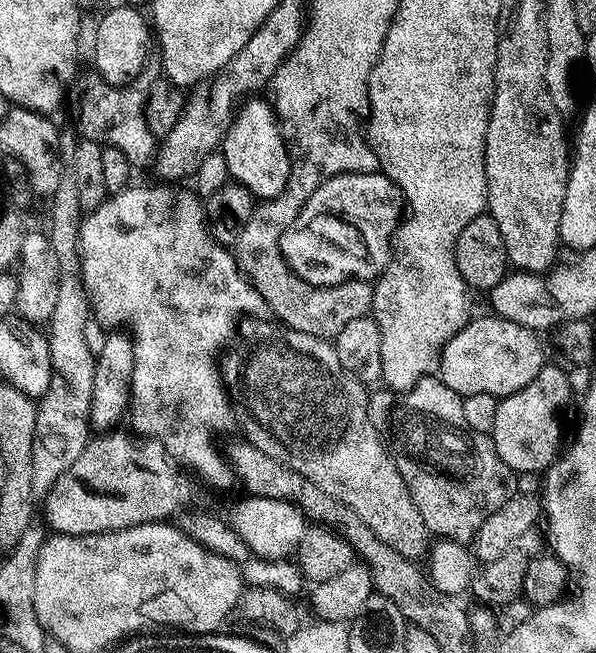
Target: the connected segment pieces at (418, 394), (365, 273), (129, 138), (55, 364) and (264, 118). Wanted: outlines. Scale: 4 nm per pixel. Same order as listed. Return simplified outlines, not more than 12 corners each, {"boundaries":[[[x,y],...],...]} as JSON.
{"boundaries":[[[435,375],[368,413],[433,537],[462,545],[514,492]],[[383,172],[314,190],[280,252],[319,288],[375,281],[404,207]],[[145,64],[132,83],[98,74],[74,84],[76,128],[83,139],[151,165],[158,138],[144,103],[161,79]],[[61,277],[37,401],[34,490],[44,498],[90,439],[90,302]],[[249,99],[223,133],[228,175],[253,197],[292,163],[273,105]]]}

